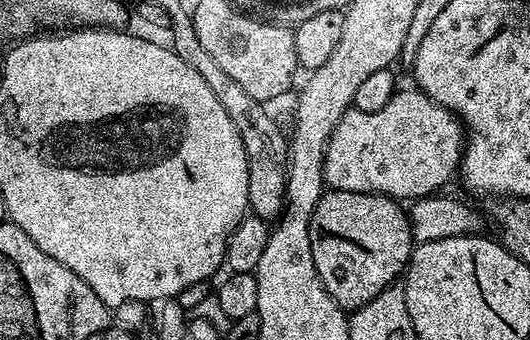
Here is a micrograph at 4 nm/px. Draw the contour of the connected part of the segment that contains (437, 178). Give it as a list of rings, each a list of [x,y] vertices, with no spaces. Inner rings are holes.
[[[398,89],[375,113],[363,113],[350,109],[343,113],[343,117],[329,138],[325,150],[326,188],[347,193],[371,193],[372,195],[385,195],[388,199],[398,201],[412,201],[421,199],[425,195],[440,192],[441,187],[449,178],[458,174],[461,165],[461,152],[463,150],[463,124],[456,115],[443,105],[431,101],[419,89],[405,91]]]

